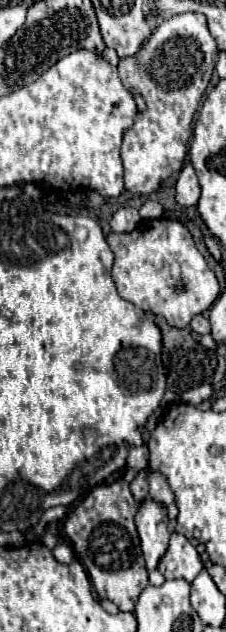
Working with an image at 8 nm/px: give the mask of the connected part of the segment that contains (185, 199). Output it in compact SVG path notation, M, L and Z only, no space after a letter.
M185 165L181 169L175 189L177 189L175 199L181 207L195 207L197 205L197 201L201 197L201 189L199 189L199 183L197 183L197 177L195 177L195 171L191 165Z

